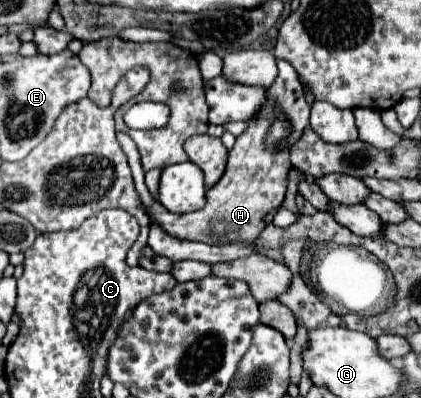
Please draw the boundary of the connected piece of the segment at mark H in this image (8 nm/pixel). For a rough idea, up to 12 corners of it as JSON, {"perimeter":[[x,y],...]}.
{"perimeter":[[247,123],[201,211],[153,201],[137,145],[117,133],[143,207],[173,237],[253,243],[285,197],[289,151]]}

